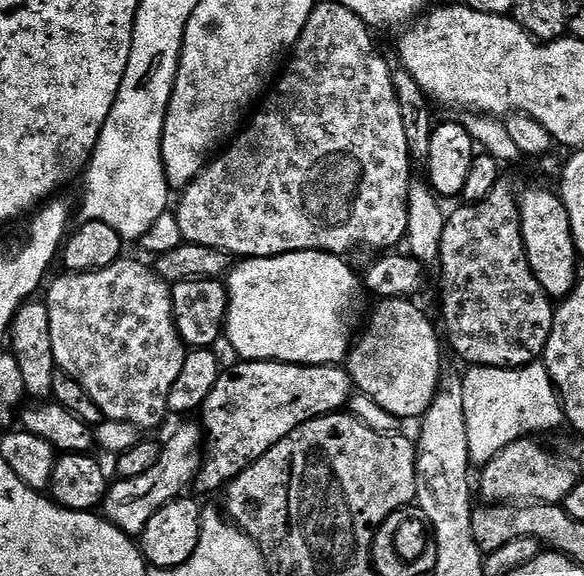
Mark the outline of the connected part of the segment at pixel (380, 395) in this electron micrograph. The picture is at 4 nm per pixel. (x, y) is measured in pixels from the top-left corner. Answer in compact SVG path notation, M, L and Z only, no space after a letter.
M411 298L406 299L382 299L375 305L376 312L367 320L362 334L355 340L350 351L350 374L355 390L368 396L386 413L398 417L401 421L408 419L419 420L432 407L436 392L440 390L442 376L445 374L444 351L440 348L440 339L436 336L436 327L424 316L420 307L415 307Z

